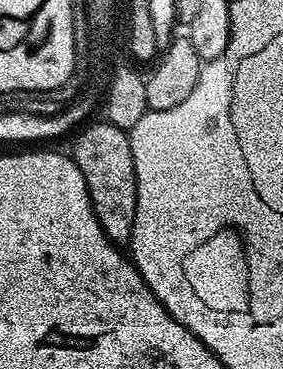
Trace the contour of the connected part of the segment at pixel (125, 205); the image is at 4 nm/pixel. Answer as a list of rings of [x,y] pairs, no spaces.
[[[108,121],[100,122],[90,122],[84,128],[86,131],[73,143],[71,158],[75,161],[79,173],[83,173],[89,200],[95,217],[101,222],[103,233],[112,243],[125,245],[133,237],[135,205],[137,204],[135,157],[131,153],[129,131],[126,128],[111,125]]]

